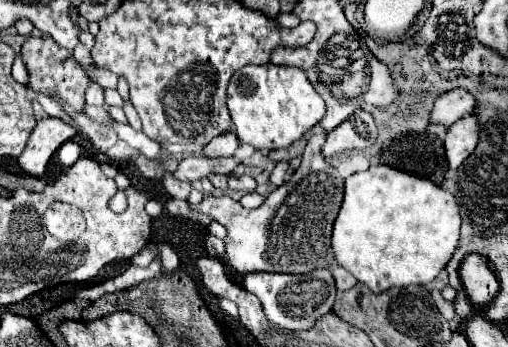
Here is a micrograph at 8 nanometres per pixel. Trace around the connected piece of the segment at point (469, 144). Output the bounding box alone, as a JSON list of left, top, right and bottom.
[445,115,481,171]

